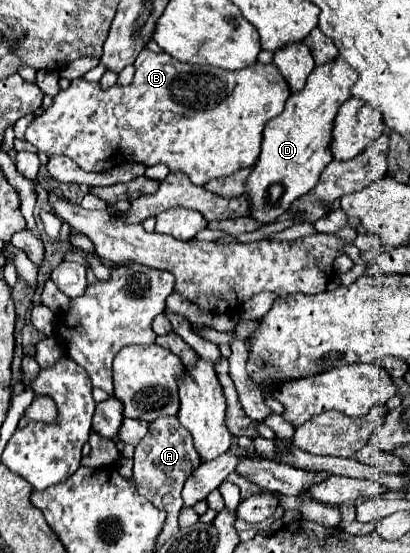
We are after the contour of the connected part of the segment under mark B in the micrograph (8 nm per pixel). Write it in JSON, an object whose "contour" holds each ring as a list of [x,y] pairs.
{"contour":[[[142,49],[136,57],[134,81],[126,87],[112,85],[102,89],[100,83],[86,79],[70,81],[66,91],[58,91],[54,103],[28,125],[24,139],[46,155],[66,155],[84,171],[110,171],[120,161],[142,163],[146,167],[164,163],[170,171],[184,171],[194,185],[210,179],[232,175],[238,169],[252,167],[260,155],[264,125],[280,115],[290,87],[276,65],[254,63],[246,69],[226,71],[212,65],[190,65],[172,59],[168,53]]]}

